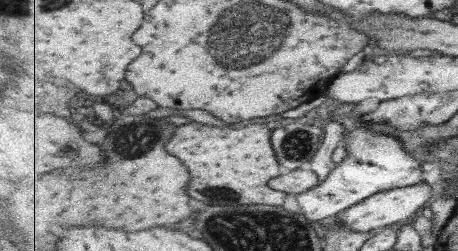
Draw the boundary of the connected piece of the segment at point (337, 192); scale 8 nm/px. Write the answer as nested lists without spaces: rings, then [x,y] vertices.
[[[356,128],[351,132],[347,131],[344,145],[348,155],[331,171],[328,179],[304,194],[296,195],[303,215],[310,222],[321,222],[332,216],[338,217],[341,212],[346,212],[375,194],[424,181],[424,173],[418,159],[404,149],[403,141],[392,136],[374,133],[372,129]]]

